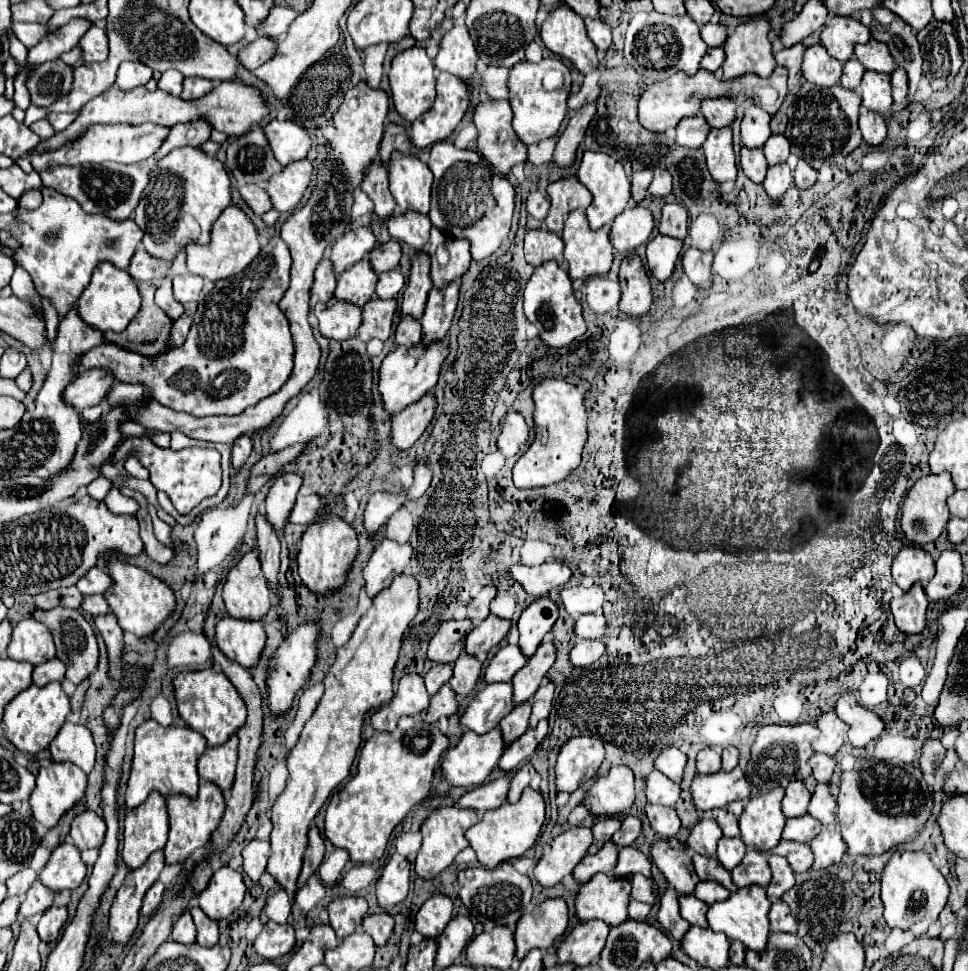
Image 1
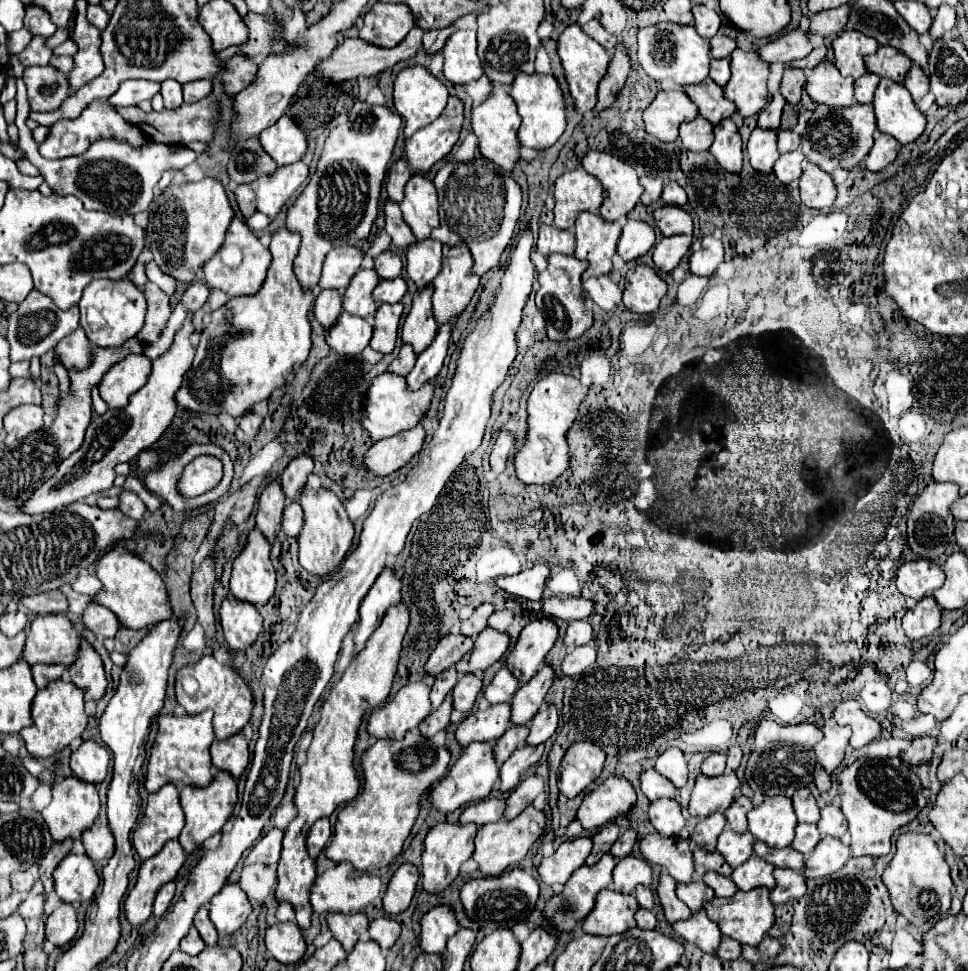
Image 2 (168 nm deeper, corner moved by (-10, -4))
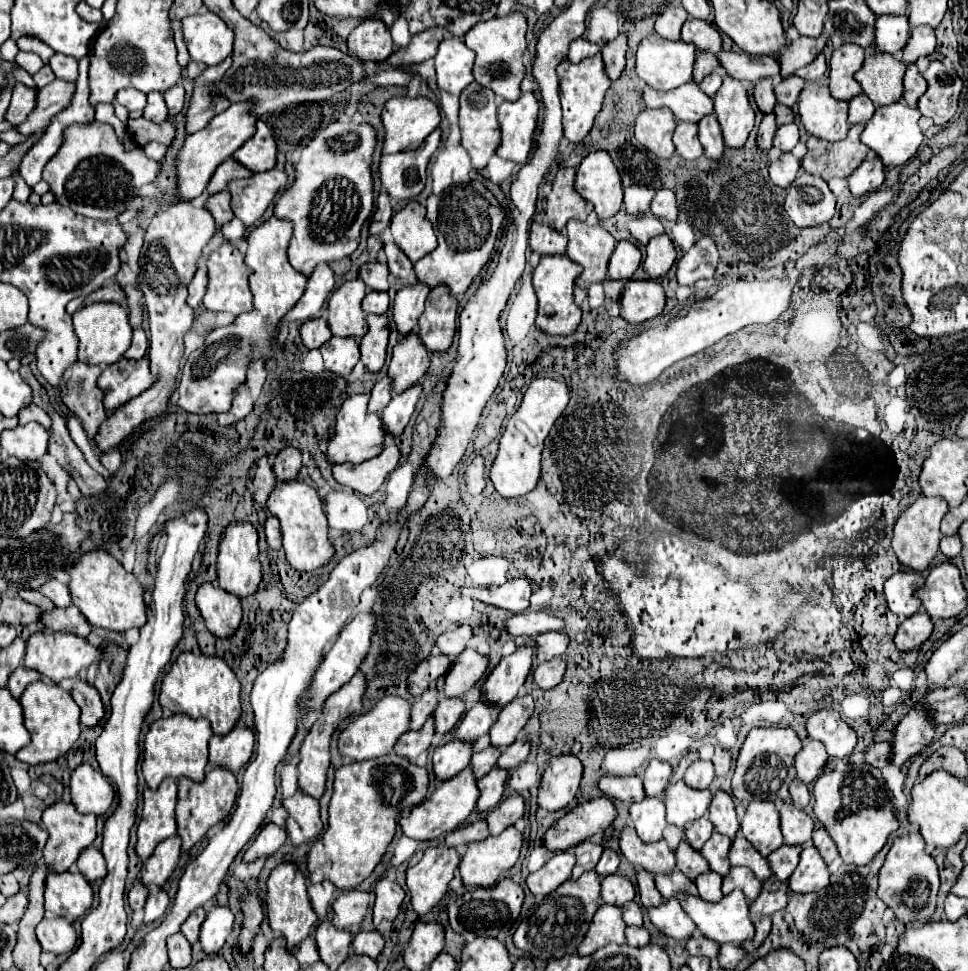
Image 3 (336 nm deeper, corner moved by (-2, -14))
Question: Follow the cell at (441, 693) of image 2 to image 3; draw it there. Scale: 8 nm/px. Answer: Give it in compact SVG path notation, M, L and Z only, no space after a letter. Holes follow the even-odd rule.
M430 687L428 691L424 691L424 693L412 703L412 723L410 723L412 729L420 729L420 727L426 723L426 719L428 719L428 717L432 715L432 711L436 709L438 697L440 697L438 689L436 689L436 687Z

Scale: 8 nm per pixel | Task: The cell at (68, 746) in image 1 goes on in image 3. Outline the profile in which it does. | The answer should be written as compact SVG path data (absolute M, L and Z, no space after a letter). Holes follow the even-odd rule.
M82 763L72 771L70 791L72 791L72 803L82 813L104 815L114 801L110 781L88 763Z

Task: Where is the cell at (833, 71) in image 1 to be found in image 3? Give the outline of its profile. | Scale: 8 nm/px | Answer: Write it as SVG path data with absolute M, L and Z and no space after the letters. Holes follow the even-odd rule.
M806 83L798 99L798 111L808 135L816 135L828 141L840 141L850 129L846 121L848 103L834 99L828 91L828 85Z

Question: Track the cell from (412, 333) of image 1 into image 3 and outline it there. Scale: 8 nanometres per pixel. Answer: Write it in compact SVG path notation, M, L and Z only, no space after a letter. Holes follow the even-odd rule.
M390 377L380 379L380 381L374 385L372 393L370 393L368 411L382 411L382 409L388 405L388 401L392 399L390 393L392 393L392 379L390 379Z

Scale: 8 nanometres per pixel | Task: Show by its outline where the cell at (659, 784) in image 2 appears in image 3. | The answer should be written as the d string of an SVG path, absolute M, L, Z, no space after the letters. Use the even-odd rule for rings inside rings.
M602 775L598 779L598 787L610 799L620 799L620 801L626 801L626 803L636 803L640 799L646 799L644 785L642 785L640 777L610 777L610 775Z

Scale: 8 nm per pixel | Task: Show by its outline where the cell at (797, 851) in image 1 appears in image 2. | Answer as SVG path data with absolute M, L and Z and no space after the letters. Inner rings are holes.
M762 841L754 843L754 855L762 857L766 863L774 865L774 867L784 867L784 869L798 869L804 871L804 855L796 853L792 847L784 847L784 849L772 849L768 845L764 845Z

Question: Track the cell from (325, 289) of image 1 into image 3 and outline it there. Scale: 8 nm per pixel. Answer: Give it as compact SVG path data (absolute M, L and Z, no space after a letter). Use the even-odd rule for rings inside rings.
M312 317L304 321L300 327L300 335L302 335L302 343L308 349L318 349L322 343L326 343L332 337L328 321L324 317Z

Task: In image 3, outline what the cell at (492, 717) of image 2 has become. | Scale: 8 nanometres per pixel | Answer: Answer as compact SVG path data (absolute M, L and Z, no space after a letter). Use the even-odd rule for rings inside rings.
M456 739L434 749L432 761L434 761L436 779L446 781L454 777L458 771L470 765L472 755L474 755L474 743L458 743Z

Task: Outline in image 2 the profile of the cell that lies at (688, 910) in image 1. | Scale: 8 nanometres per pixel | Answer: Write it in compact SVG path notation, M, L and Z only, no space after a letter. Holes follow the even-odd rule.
M696 879L696 881L690 881L690 883L678 883L676 887L676 895L678 899L682 899L692 911L696 909L702 909L704 901L710 901L714 897L714 891L704 885L704 881Z

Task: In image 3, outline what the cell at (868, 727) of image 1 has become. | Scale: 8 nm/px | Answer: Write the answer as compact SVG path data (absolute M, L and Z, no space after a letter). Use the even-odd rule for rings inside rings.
M824 709L814 713L806 721L806 729L808 737L822 741L826 745L828 755L836 759L848 757L858 743L856 731L834 709Z

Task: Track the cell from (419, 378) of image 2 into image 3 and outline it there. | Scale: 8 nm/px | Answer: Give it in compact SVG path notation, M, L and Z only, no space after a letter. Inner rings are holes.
M416 383L408 387L408 391L402 391L402 395L392 395L392 401L380 413L384 419L386 431L390 433L392 439L396 439L408 425L420 393L422 393L422 383Z

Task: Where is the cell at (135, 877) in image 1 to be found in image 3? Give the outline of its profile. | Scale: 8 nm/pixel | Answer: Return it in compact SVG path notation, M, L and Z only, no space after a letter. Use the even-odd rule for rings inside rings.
M172 837L172 839L166 839L162 841L154 855L150 855L146 861L144 861L144 867L142 867L142 877L144 879L144 887L148 885L158 885L162 887L168 877L172 875L176 863L178 863L178 857L180 857L180 837Z

